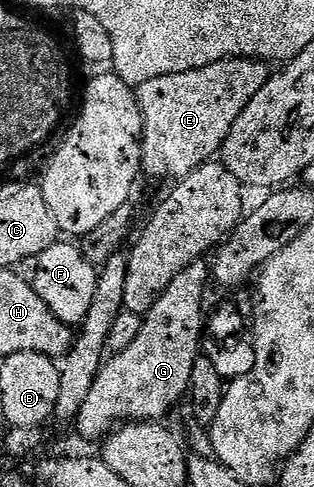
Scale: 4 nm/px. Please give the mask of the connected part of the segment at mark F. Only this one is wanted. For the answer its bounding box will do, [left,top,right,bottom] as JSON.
[32,240,99,328]

